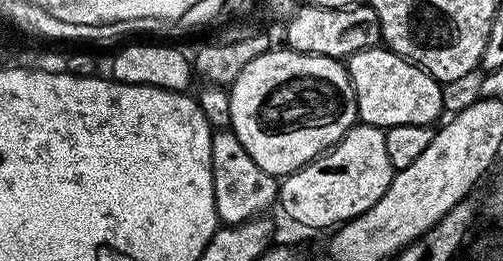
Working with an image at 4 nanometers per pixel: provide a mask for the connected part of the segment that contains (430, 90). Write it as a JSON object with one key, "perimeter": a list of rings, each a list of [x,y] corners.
{"perimeter":[[[378,46],[359,50],[347,61],[349,69],[349,81],[355,90],[355,102],[360,123],[370,124],[376,128],[394,128],[395,126],[407,126],[408,124],[432,125],[433,120],[440,121],[441,107],[445,104],[445,96],[442,85],[431,74],[427,74],[412,60],[404,60],[399,54],[395,54],[390,48]]]}

